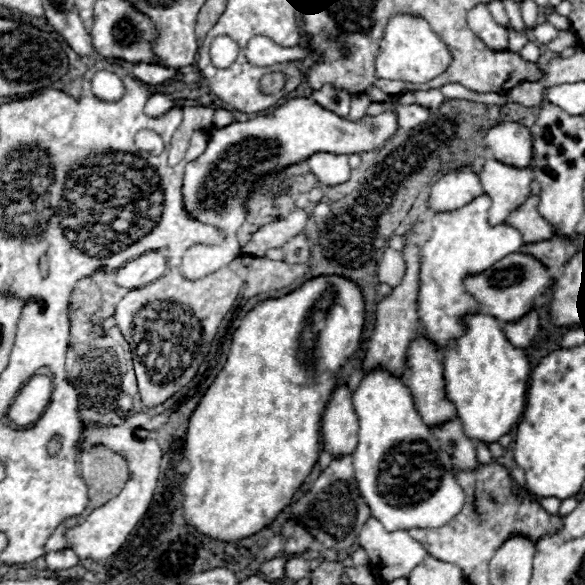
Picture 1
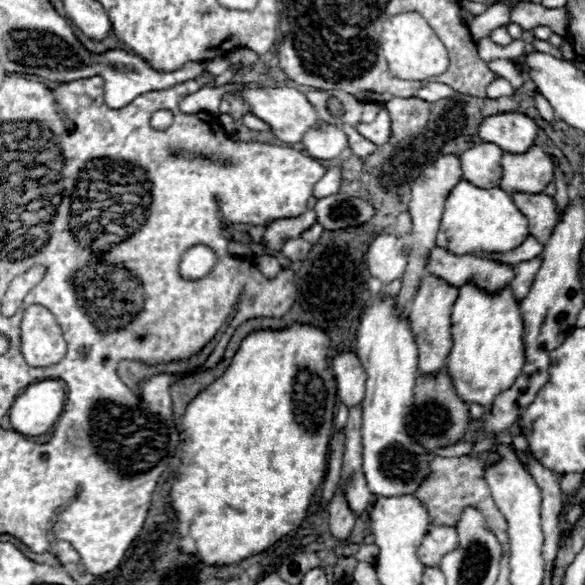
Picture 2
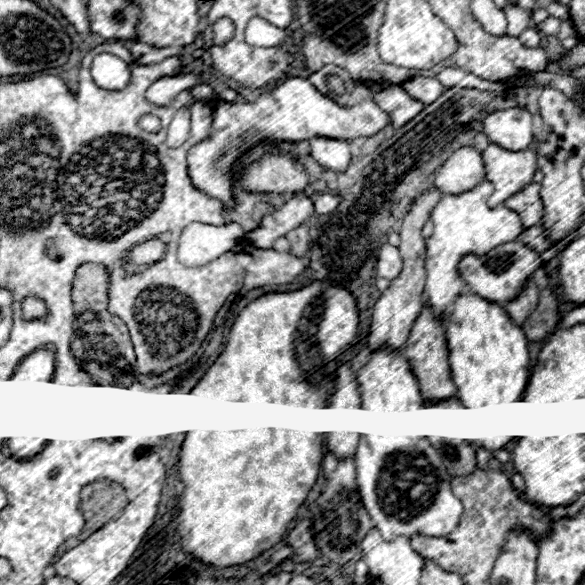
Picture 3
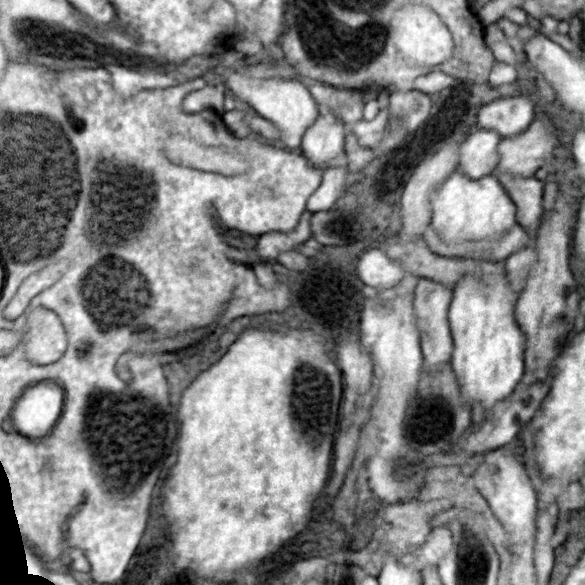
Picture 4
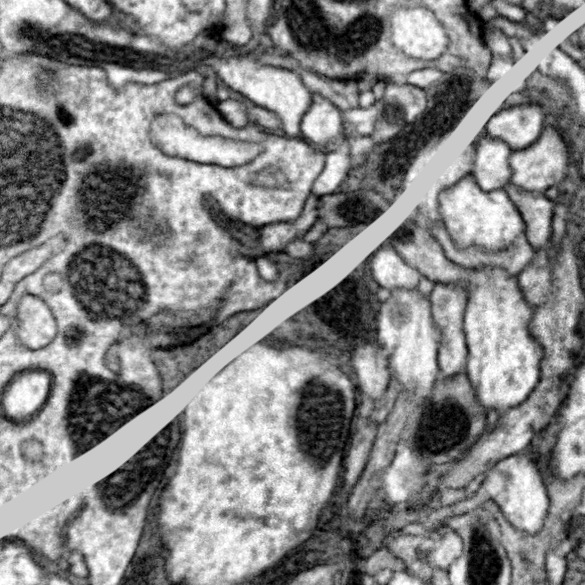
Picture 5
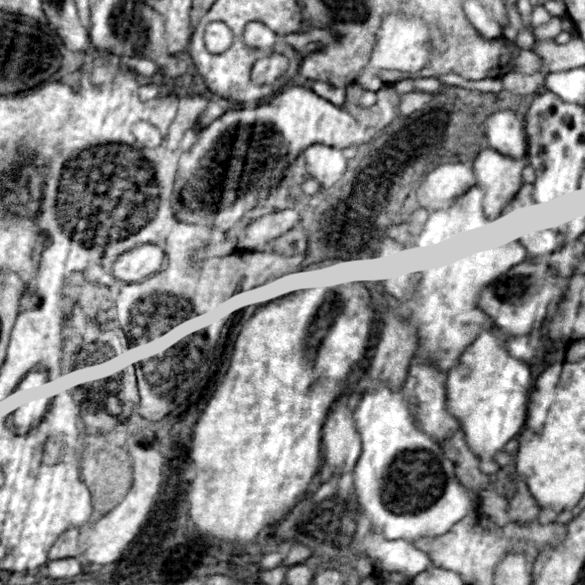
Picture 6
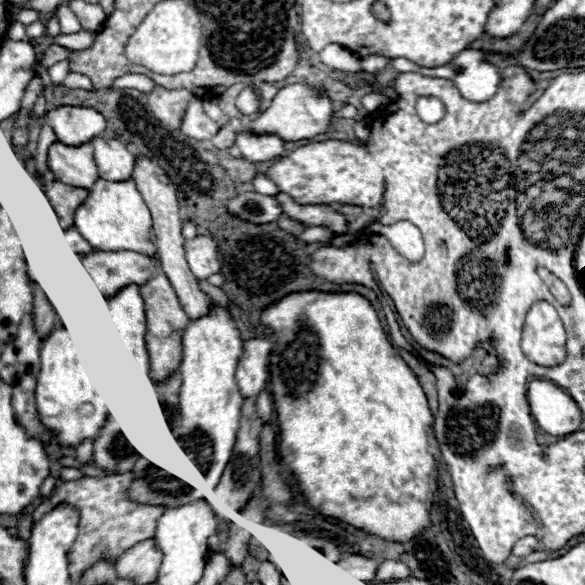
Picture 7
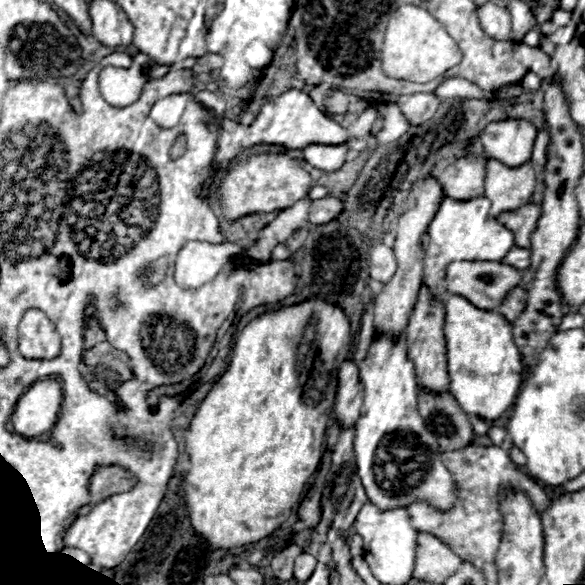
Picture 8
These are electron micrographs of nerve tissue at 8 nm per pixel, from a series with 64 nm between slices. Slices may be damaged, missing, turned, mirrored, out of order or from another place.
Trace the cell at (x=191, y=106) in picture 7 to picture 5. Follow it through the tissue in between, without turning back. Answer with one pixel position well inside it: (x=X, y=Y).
(x=361, y=121)

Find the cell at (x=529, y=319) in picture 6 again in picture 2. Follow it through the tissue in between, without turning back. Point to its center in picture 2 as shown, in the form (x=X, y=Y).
(x=460, y=271)

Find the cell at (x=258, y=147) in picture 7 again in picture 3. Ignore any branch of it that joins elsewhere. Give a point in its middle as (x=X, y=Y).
(x=335, y=156)

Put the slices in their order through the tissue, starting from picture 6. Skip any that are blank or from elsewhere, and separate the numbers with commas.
6, 1, 3, 8, 7, 2, 4, 5

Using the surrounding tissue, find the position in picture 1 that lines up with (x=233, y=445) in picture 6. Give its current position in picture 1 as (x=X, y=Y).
(x=230, y=438)

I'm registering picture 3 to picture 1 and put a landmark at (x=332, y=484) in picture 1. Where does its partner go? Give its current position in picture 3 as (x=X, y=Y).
(x=332, y=498)

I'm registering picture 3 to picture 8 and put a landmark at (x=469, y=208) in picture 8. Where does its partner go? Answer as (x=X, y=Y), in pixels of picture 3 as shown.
(x=474, y=190)

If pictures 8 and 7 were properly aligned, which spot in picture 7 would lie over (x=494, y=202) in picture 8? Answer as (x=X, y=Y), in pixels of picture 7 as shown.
(x=91, y=184)

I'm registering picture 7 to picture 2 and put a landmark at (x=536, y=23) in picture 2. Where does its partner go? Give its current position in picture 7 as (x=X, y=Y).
(x=34, y=11)

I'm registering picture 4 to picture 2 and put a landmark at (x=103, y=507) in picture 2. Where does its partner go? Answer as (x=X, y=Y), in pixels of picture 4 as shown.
(x=109, y=513)

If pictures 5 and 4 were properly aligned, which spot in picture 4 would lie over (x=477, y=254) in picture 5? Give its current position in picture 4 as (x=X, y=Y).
(x=464, y=243)

